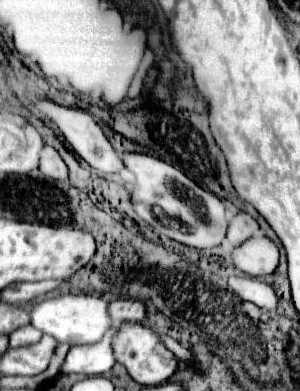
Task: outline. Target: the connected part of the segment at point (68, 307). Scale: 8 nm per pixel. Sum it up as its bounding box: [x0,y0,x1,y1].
[31,295,111,345]

